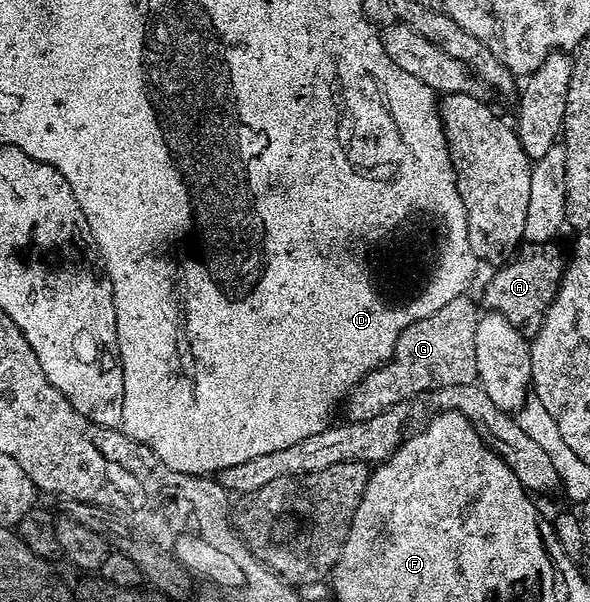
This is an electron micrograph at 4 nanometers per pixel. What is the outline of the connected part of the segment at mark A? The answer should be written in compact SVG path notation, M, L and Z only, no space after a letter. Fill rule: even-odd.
M529 242L518 247L519 255L512 262L507 262L487 282L483 290L483 302L486 309L492 314L499 314L506 322L517 328L531 317L540 313L541 307L548 301L558 279L562 259L554 250L554 245L541 242ZM540 305L540 306L539 306Z

